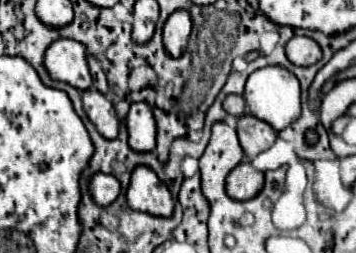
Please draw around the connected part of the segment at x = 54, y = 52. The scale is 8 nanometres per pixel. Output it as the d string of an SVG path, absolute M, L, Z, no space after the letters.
M54 40L44 54L44 66L54 80L68 82L78 90L86 90L92 86L86 60L86 46L78 40Z

